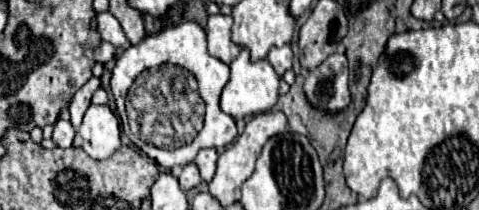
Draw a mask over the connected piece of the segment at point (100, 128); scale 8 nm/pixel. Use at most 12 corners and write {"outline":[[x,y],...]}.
{"outline":[[89,105],[77,131],[91,159],[121,147],[109,105]]}

